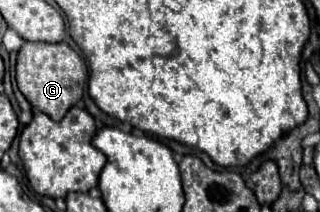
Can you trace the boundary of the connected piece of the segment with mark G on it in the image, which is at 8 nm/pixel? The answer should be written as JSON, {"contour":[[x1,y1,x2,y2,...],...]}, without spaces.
{"contour":[[25,41,25,45,21,47,17,57,17,87,35,109,49,115,53,121,61,121,69,107,73,107,81,99,85,83,87,65,83,57,67,43]]}

